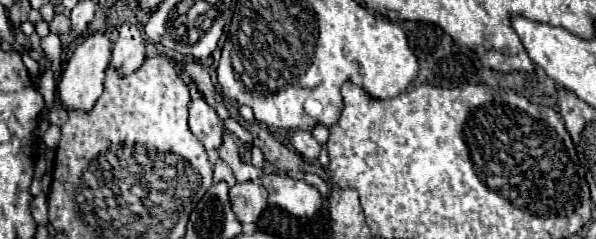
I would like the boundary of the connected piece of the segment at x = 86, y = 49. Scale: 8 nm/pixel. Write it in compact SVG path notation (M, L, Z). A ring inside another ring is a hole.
M92 33L86 39L82 39L80 45L76 45L70 61L66 63L66 69L60 75L58 81L58 95L60 95L60 105L62 109L68 111L90 111L90 107L94 107L94 103L98 101L98 97L102 95L104 89L104 77L106 77L106 69L110 63L110 39L104 33Z

